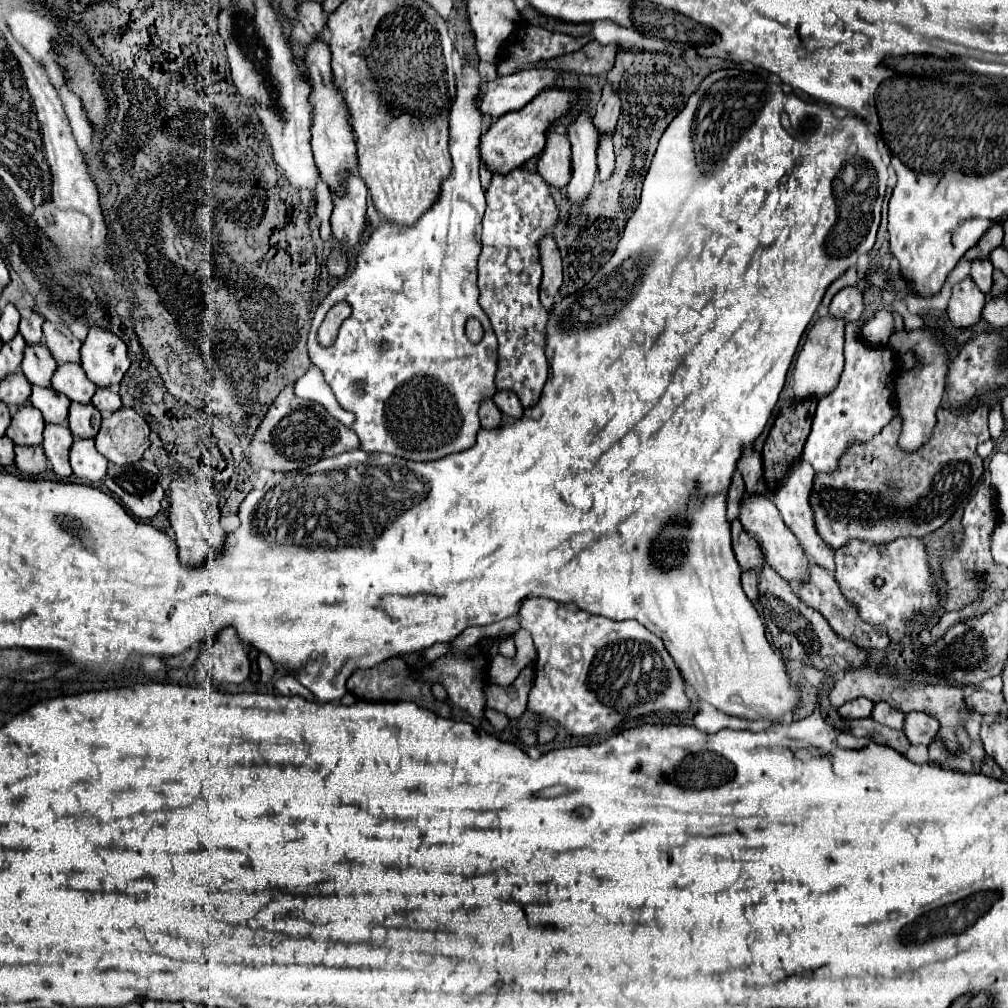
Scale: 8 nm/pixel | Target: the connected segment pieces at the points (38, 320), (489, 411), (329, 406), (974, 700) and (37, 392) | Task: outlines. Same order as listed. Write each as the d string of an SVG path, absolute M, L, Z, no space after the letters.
M31 311L29 315L23 315L19 321L19 333L25 337L27 343L39 343L41 341L41 325L43 325L43 317L35 311Z
M487 399L483 401L483 405L479 405L479 419L483 429L495 429L503 423L503 413L495 407L493 399Z
M311 367L311 369L295 383L293 391L295 391L295 395L301 397L301 399L311 399L311 401L317 401L317 403L325 405L325 409L327 409L337 421L341 421L343 425L351 427L351 423L353 423L355 417L353 417L351 413L347 413L345 409L339 407L339 403L335 401L335 397L333 397L333 393L331 393L329 385L325 383L325 379L323 379L323 375L321 375L321 371L319 371L317 367Z
M975 689L971 695L967 695L967 703L969 707L973 707L975 711L983 715L997 715L999 711L1005 709L1005 699L1001 693L995 695L995 693L981 691L981 689Z
M33 385L31 391L31 403L43 413L45 421L49 423L65 423L67 421L67 407L71 401L63 397L63 393L55 393L55 389L39 389L39 385Z

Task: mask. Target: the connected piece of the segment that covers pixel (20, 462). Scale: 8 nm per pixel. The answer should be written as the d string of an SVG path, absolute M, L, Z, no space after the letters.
M15 445L15 465L19 467L19 471L23 471L23 475L27 475L27 477L39 475L47 467L45 461L47 459L45 459L41 445L37 445L37 447Z

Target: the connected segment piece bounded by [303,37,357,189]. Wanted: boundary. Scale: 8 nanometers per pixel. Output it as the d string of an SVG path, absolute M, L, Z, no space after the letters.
M315 37L309 45L307 45L307 51L305 51L305 77L311 85L311 95L309 95L309 101L311 101L311 107L313 107L313 113L311 113L311 149L313 149L313 155L315 155L315 163L317 163L317 169L323 177L323 181L335 189L339 183L337 183L337 173L339 171L347 171L347 173L353 173L357 171L357 161L355 161L355 137L351 133L351 127L347 123L347 109L343 107L343 101L341 101L341 95L337 93L333 81L331 81L331 67L329 67L329 61L331 61L331 51L329 51L329 45L323 41L323 37Z

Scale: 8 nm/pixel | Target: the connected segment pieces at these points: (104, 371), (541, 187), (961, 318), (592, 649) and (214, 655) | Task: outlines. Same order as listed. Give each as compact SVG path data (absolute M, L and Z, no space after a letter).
M101 327L89 329L79 353L87 377L97 387L109 387L113 383L119 383L129 369L125 343L115 333Z
M515 169L507 175L493 175L489 189L485 191L487 211L483 217L483 251L479 257L479 303L491 325L495 329L499 341L499 371L497 371L497 389L513 391L523 407L531 407L539 401L541 389L547 381L547 359L545 359L545 323L547 309L543 309L539 301L539 283L541 283L541 263L537 243L543 235L549 233L557 219L557 207L549 193L549 185L541 179L541 175L531 175L525 169Z
M965 277L963 281L951 287L947 313L957 327L975 325L981 319L983 307L985 307L985 293L981 293L981 289L971 281L971 277Z
M545 597L527 599L517 617L521 629L531 633L539 655L529 709L555 721L569 735L599 735L615 729L625 717L633 719L659 709L685 711L689 707L673 659L661 639L641 623L611 621Z
M225 627L213 643L203 643L199 661L207 667L213 681L243 683L251 673L251 661L233 627Z

